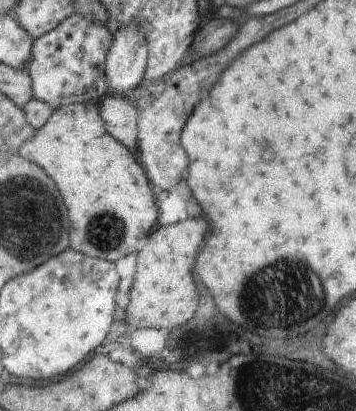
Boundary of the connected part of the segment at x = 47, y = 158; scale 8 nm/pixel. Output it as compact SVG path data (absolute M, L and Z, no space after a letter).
M91 102L54 109L19 155L37 163L57 183L69 211L71 249L117 261L139 251L139 243L159 227L159 195L139 153L111 137Z

